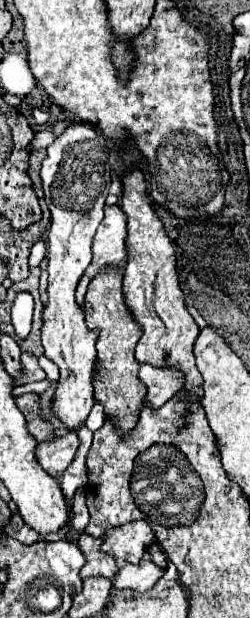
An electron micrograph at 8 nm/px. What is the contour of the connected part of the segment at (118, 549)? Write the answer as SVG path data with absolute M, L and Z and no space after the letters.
M137 520L107 532L101 550L115 558L123 558L125 562L137 564L149 550L149 546L155 544L155 540L157 538L151 526L145 520Z

